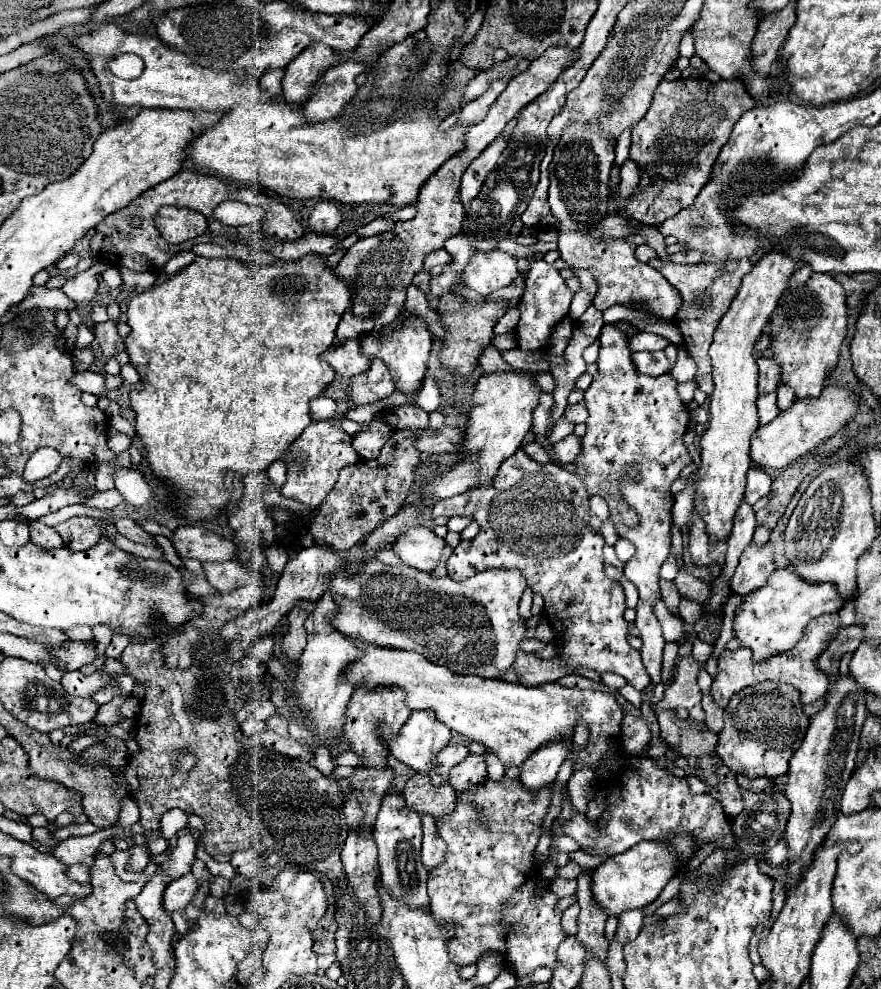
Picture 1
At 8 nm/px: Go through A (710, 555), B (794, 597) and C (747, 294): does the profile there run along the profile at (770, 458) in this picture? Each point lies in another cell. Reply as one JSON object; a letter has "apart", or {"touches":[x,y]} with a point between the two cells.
{"A":"apart","B":"apart","C":{"touches":[749,445]}}

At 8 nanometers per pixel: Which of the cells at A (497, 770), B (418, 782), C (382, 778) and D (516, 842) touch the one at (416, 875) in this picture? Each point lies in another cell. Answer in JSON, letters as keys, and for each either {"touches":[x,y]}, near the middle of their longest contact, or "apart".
{"A":"apart","B":{"touches":[410,807]},"C":{"touches":[378,810]},"D":{"touches":[427,892]}}

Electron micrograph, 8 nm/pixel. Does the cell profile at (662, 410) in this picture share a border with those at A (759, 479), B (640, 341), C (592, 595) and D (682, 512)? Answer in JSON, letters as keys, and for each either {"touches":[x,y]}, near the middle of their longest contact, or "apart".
{"A":"apart","B":{"touches":[628,346]},"C":{"touches":[644,666]},"D":{"touches":[671,509]}}

